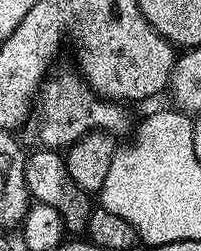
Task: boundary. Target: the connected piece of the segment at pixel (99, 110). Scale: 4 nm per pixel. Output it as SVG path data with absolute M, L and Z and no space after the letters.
M76 70L73 71L50 74L39 87L39 102L32 108L27 123L37 138L38 148L67 149L88 131L108 131L110 135L120 137L129 127L129 115L121 108L124 106L98 95Z

